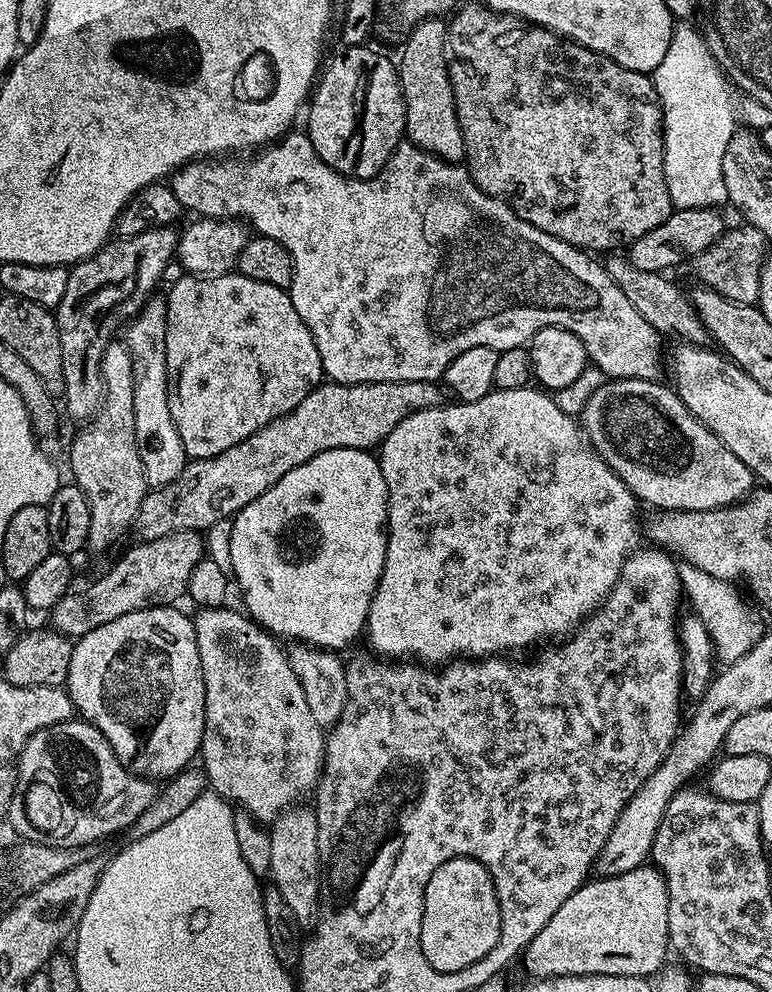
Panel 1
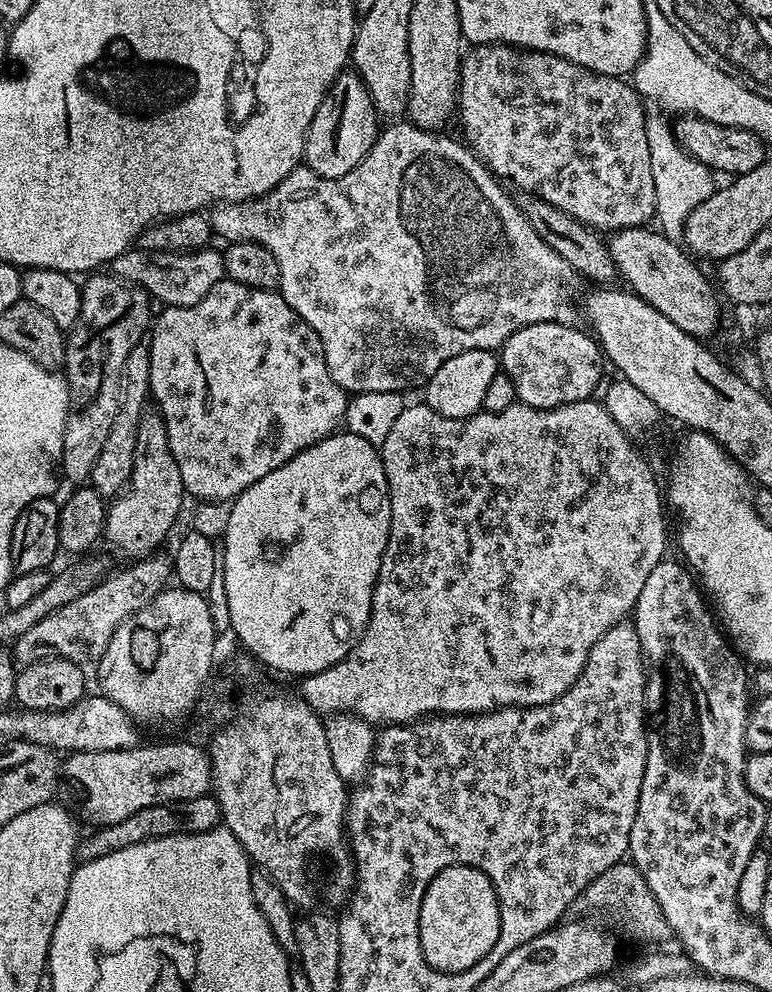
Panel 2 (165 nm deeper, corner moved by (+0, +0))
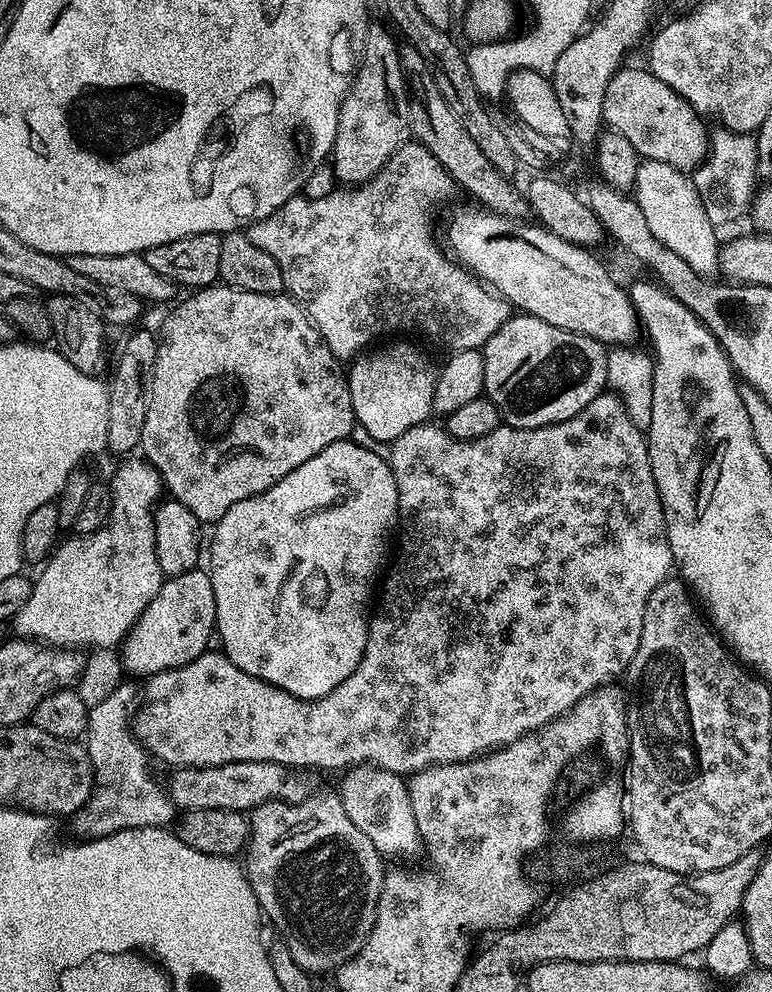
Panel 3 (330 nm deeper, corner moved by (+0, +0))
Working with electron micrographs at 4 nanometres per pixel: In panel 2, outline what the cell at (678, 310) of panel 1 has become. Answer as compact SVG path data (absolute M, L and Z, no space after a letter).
M520 194L515 197L514 201L526 218L526 222L530 222L530 226L538 234L538 238L542 238L542 242L546 242L546 246L550 246L554 254L566 258L566 262L570 262L573 270L585 281L593 280L593 285L608 286L617 279L618 273L608 253L607 245L593 229L587 228L570 214L558 210L558 206L550 206L550 202L546 202L540 196Z

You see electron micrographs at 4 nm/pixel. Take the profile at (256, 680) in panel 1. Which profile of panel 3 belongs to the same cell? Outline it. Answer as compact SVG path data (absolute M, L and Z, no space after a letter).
M335 791L325 796L313 794L302 802L288 804L285 800L268 800L250 813L250 831L246 849L248 881L260 903L260 911L280 931L279 939L289 948L294 962L306 973L335 973L348 960L353 960L368 941L378 910L385 861L380 851L346 818Z

